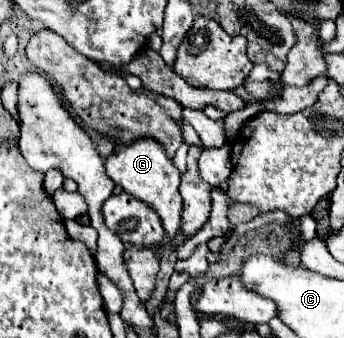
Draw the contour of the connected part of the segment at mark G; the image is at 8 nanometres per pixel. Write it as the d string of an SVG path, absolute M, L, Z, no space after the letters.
M138 138L128 146L120 146L116 152L112 152L106 160L106 174L122 186L124 192L132 194L134 198L150 204L162 218L166 234L172 238L180 228L182 218L182 196L178 192L180 186L180 172L174 166L174 162L166 156L166 150L160 142L154 138Z

